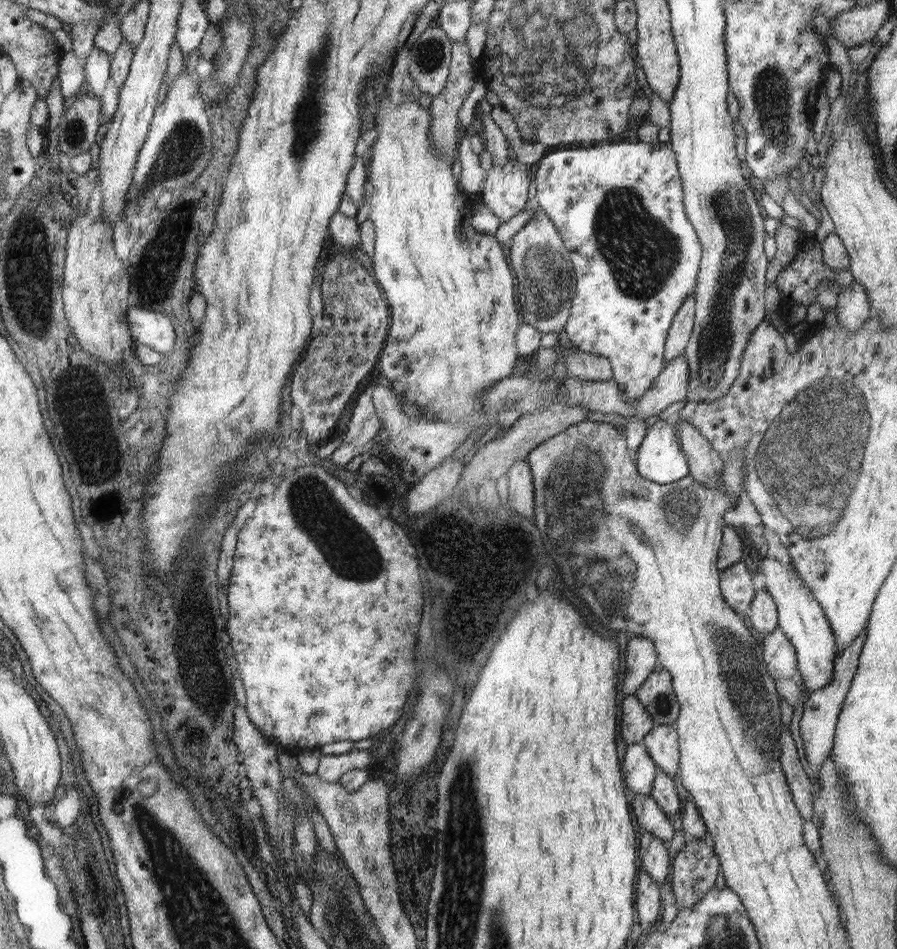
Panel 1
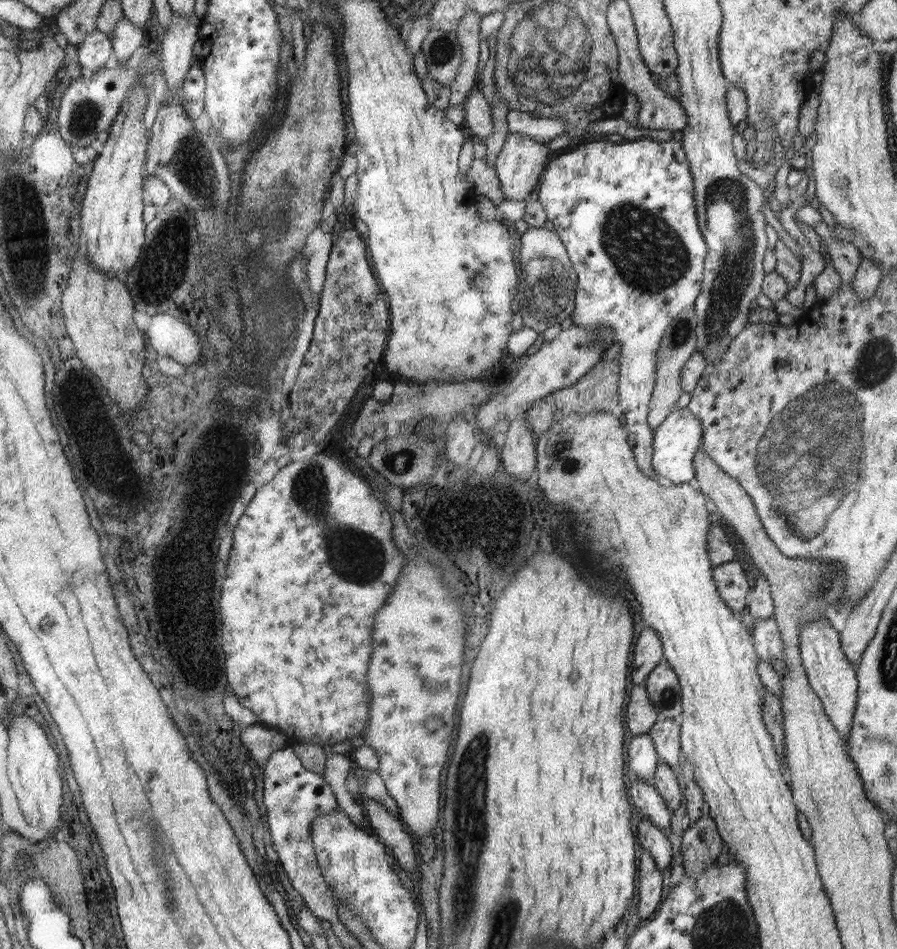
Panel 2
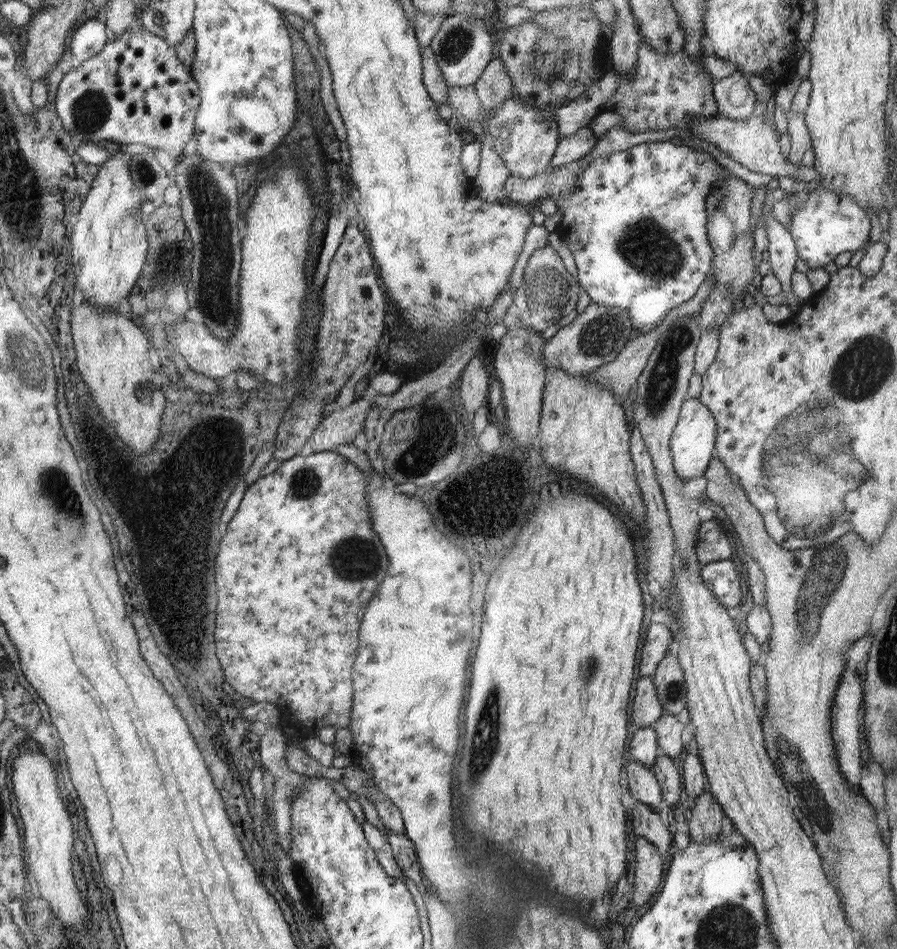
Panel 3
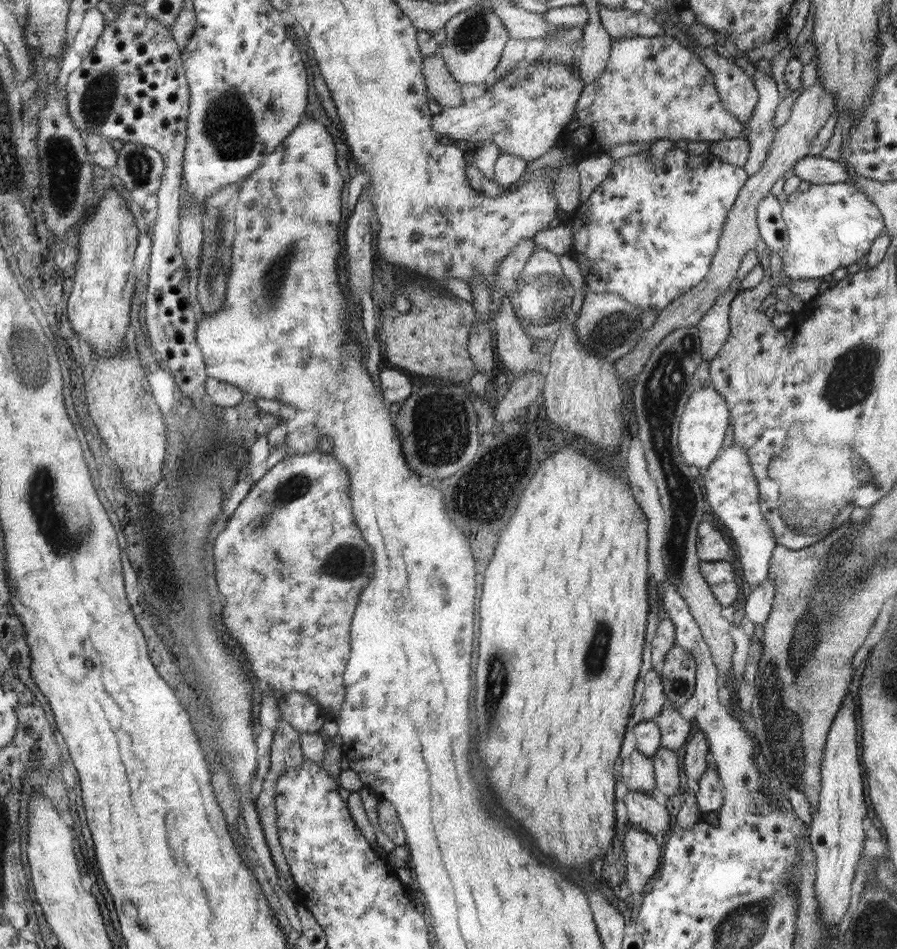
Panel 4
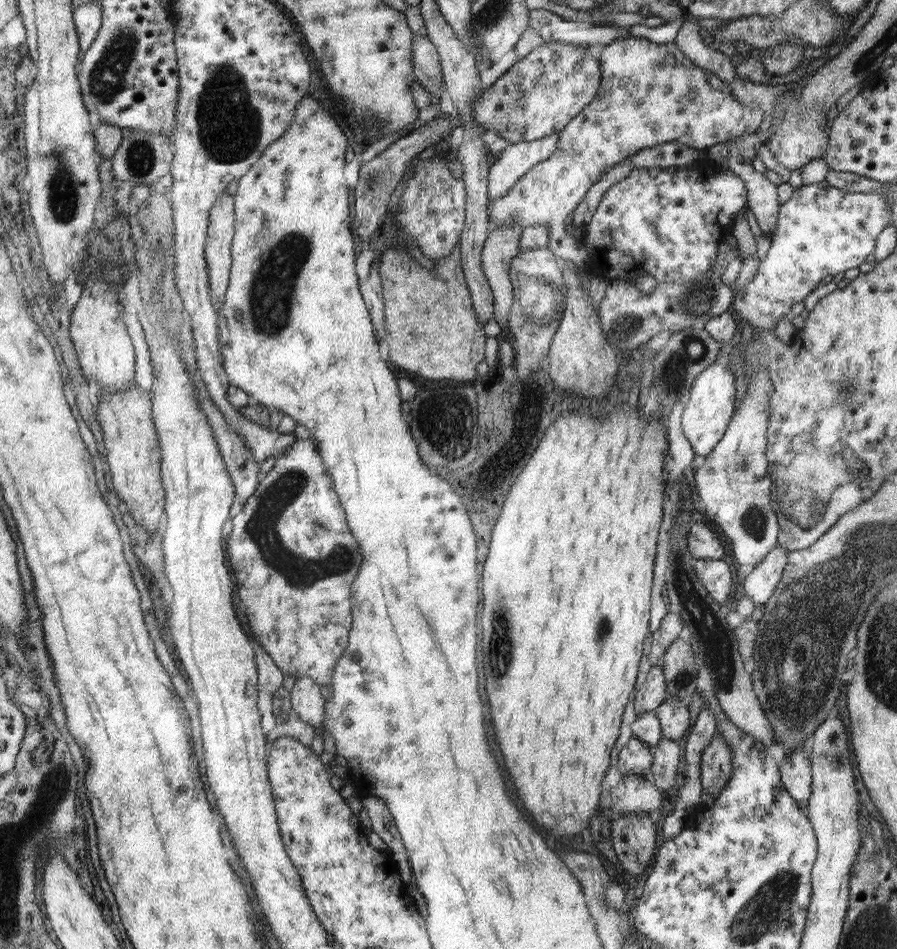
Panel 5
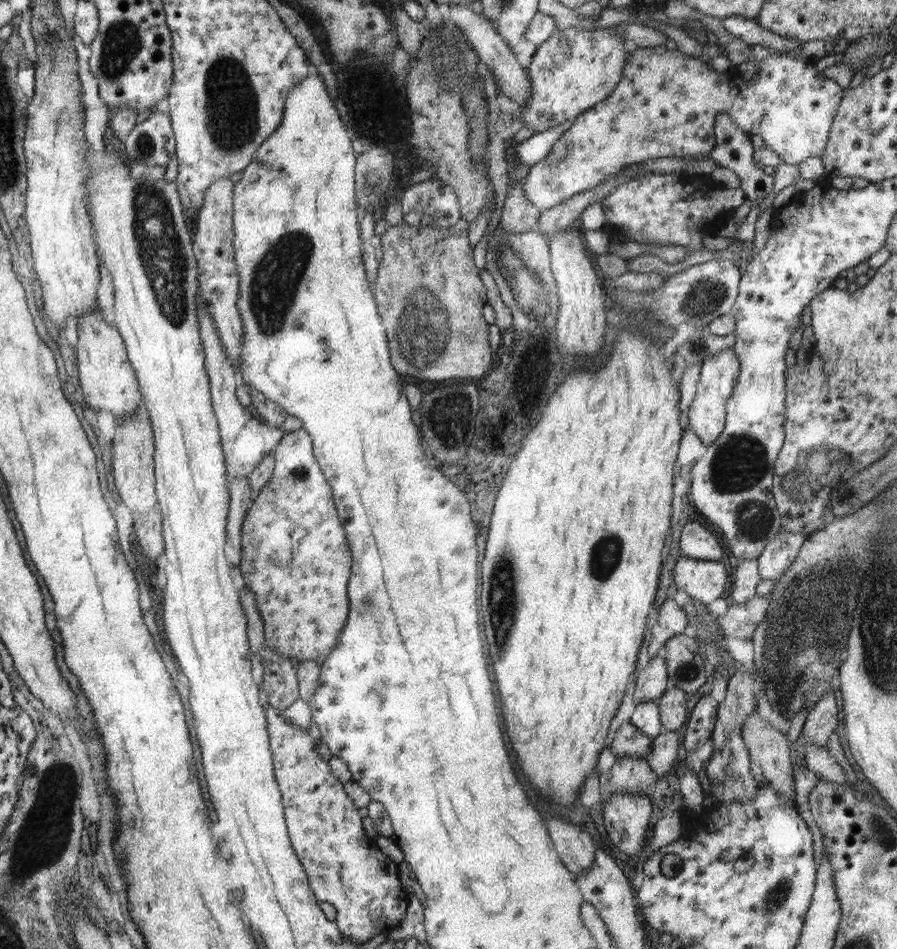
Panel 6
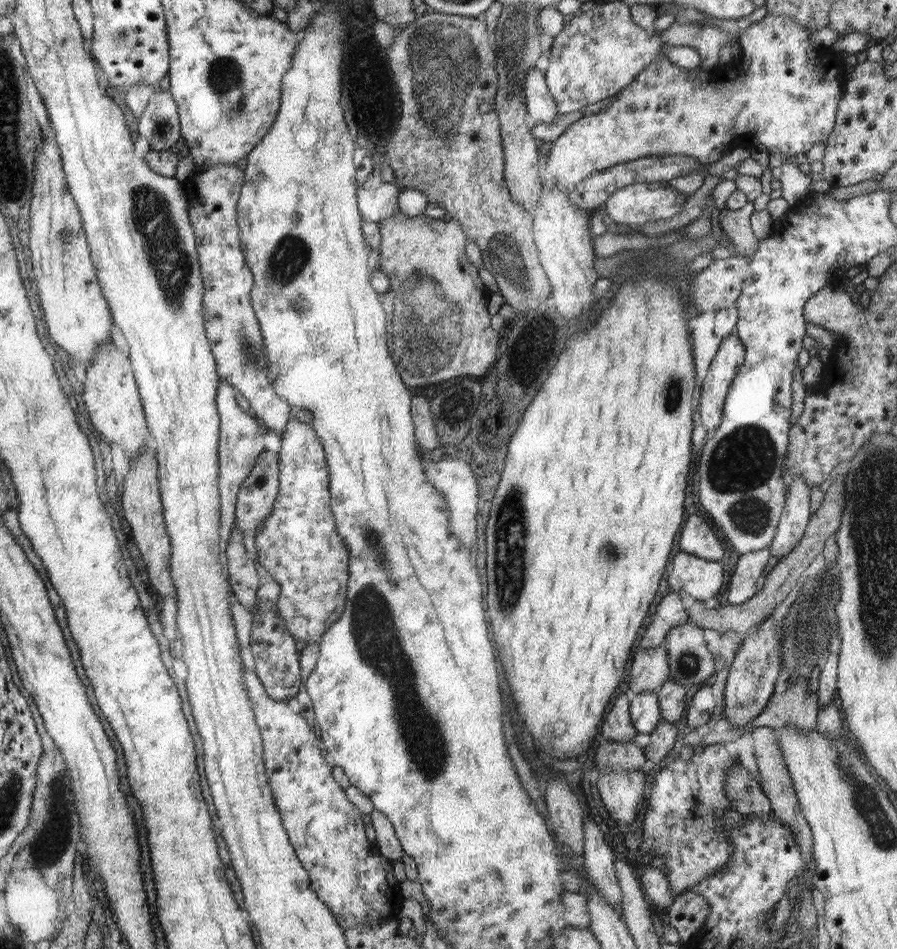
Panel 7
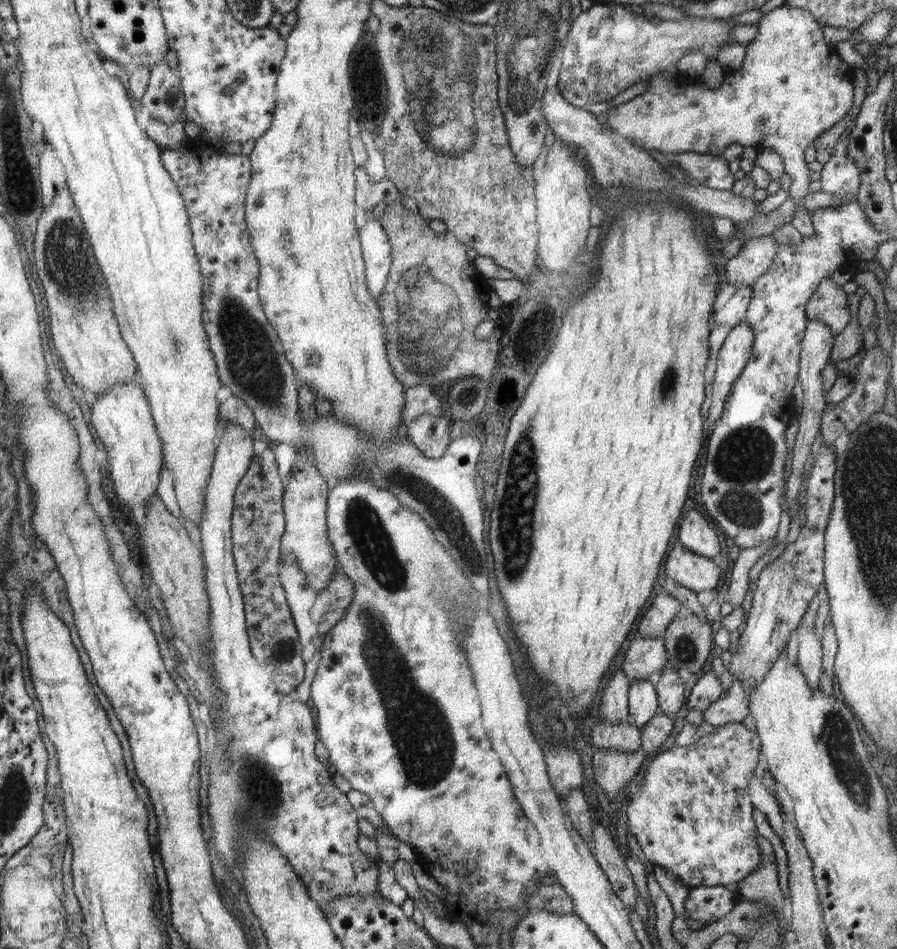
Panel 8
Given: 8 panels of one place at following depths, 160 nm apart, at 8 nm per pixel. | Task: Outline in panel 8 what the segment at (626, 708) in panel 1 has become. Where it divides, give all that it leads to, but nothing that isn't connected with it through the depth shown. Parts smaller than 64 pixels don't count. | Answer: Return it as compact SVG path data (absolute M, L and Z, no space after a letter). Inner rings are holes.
M662 636L639 637L630 641L622 670L632 682L646 680L668 667L668 649Z

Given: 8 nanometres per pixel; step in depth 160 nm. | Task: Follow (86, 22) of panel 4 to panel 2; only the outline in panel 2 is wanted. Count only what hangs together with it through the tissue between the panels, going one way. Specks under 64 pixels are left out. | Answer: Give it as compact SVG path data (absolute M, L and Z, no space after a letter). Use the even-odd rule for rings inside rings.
M96 29L84 38L77 50L78 64L90 72L96 72L106 67L110 54L112 54L110 37Z

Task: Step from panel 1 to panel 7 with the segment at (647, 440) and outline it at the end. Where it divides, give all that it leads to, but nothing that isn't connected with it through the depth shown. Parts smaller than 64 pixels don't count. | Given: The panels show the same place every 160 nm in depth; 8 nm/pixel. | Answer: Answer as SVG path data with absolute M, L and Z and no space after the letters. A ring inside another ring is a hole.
M736 335L721 340L698 396L698 414L709 434L721 426L725 398L745 362L745 345Z

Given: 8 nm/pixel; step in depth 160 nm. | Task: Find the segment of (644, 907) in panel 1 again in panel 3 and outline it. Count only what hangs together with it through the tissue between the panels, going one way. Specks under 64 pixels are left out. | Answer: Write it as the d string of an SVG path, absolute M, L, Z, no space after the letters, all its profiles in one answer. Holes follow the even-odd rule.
M636 837L636 842L634 842L634 869L632 873L634 876L634 904L638 906L638 910L641 906L644 906L646 902L650 902L650 898L656 894L660 882L662 882L662 874L664 874L664 862L662 862L662 855L664 853L656 848L649 840L646 840L644 837Z

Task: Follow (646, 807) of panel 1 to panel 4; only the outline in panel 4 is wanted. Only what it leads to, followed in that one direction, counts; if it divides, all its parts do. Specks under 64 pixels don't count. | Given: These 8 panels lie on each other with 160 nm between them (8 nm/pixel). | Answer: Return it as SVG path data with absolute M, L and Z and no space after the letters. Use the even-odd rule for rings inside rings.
M634 749L630 756L622 761L620 779L629 790L650 794L657 785L657 782L654 782L652 763L651 757L644 756Z

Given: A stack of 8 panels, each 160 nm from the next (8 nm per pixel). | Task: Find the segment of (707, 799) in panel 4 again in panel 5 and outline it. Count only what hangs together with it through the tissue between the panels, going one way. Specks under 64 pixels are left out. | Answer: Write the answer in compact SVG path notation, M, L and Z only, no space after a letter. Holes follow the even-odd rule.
M717 732L701 756L701 784L703 792L718 798L730 778L732 753L721 732Z

